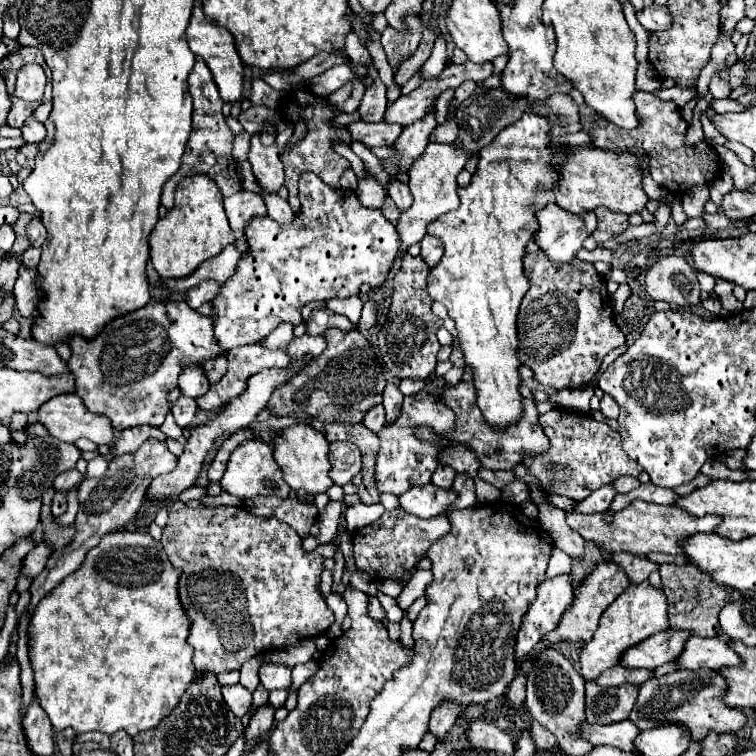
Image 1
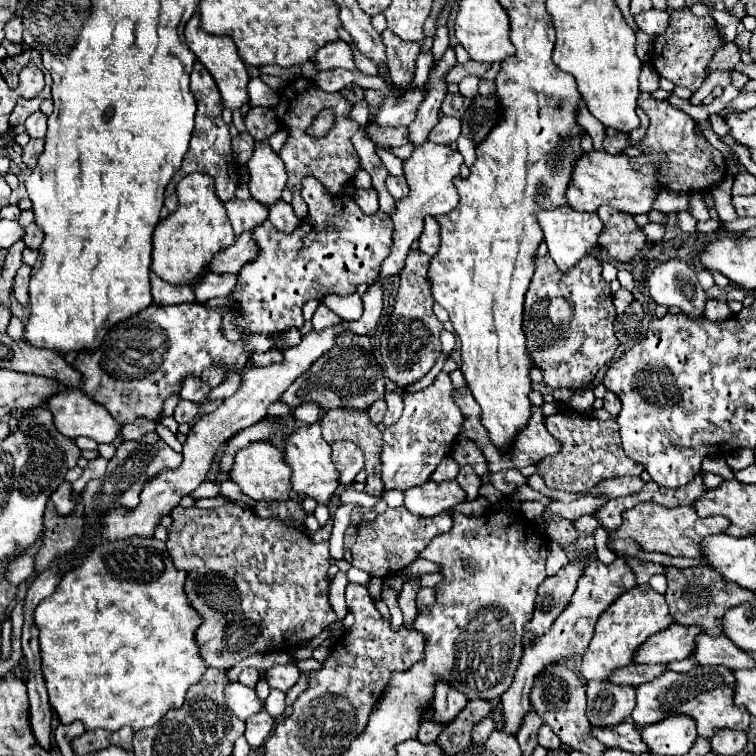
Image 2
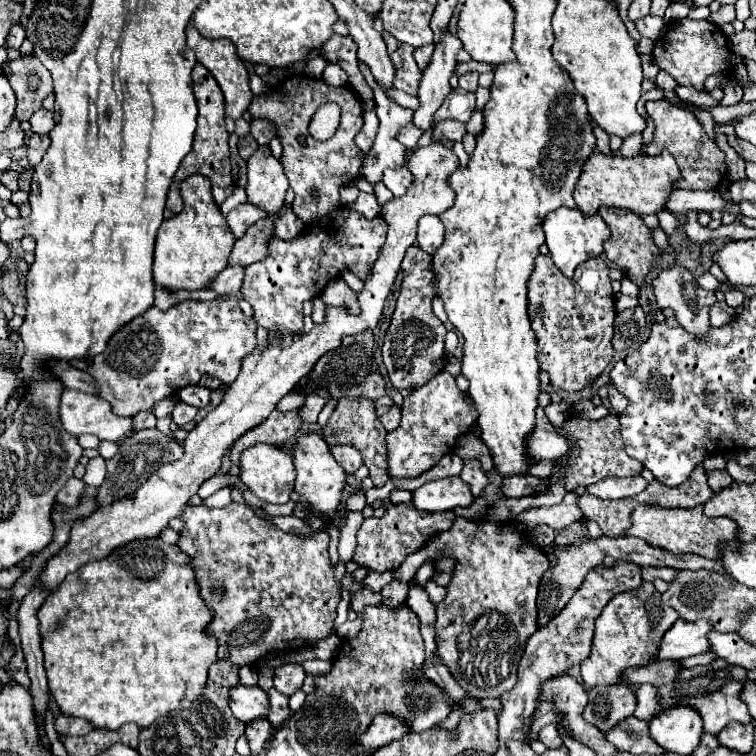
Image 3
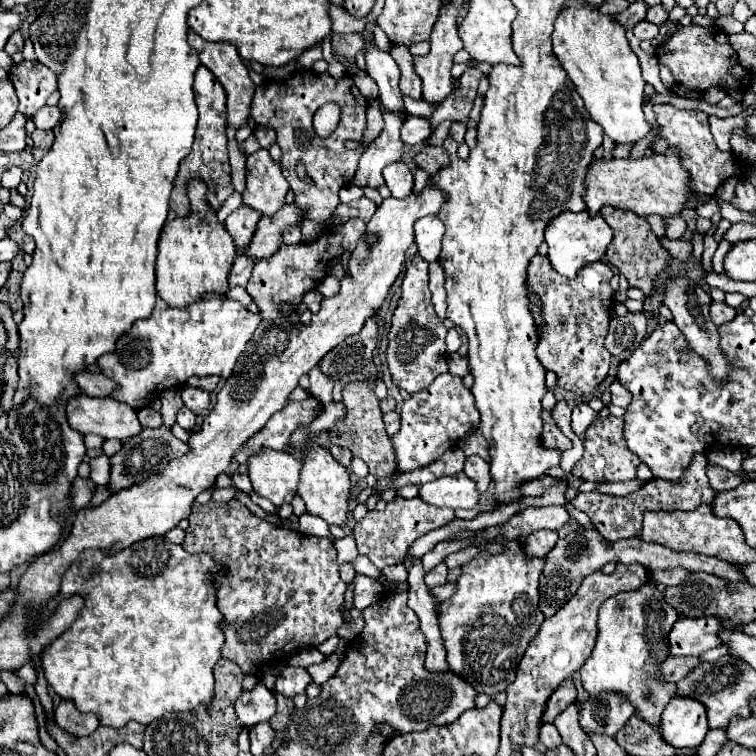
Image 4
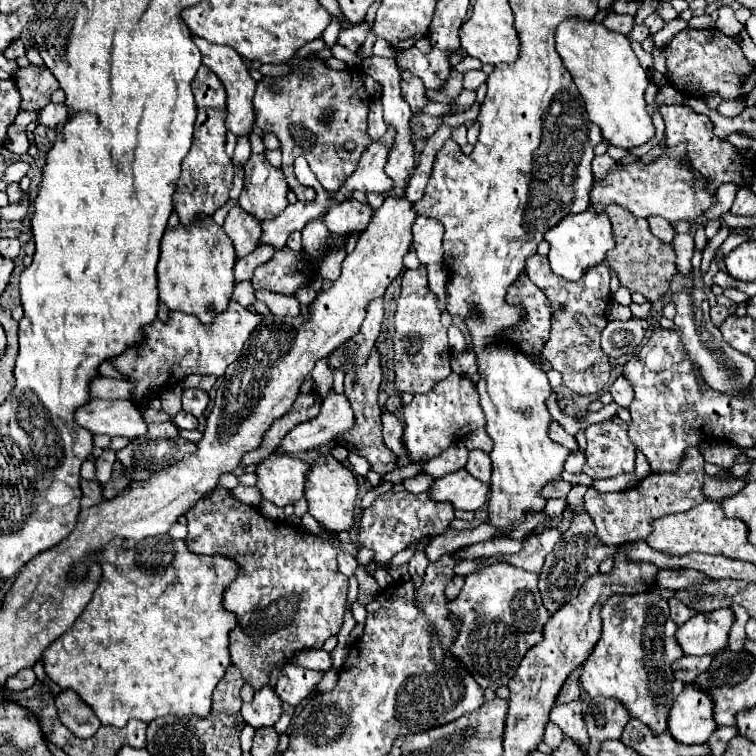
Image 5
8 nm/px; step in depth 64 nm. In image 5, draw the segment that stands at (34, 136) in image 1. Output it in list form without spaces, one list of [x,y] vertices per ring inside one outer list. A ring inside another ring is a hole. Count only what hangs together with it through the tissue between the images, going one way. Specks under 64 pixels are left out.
[[[48,104],[46,108],[40,110],[40,118],[38,118],[38,124],[44,124],[44,126],[50,126],[50,128],[56,128],[58,124],[66,122],[70,116],[70,110],[66,104]]]

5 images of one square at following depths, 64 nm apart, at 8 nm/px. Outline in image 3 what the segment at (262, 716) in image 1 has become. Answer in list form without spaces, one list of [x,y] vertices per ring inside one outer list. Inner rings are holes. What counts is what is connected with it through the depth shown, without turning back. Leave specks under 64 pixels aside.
[[[260,718],[260,720],[254,720],[252,724],[248,724],[246,738],[248,738],[252,754],[260,754],[264,750],[266,742],[272,738],[272,734],[274,734],[274,730],[266,718]]]

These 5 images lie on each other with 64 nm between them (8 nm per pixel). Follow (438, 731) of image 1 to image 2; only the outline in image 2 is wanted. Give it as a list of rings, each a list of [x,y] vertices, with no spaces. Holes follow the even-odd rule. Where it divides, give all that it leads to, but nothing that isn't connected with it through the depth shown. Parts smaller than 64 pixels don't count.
[[[436,680],[436,698],[434,698],[434,720],[450,722],[458,716],[458,712],[468,704],[468,698],[462,692],[456,692],[452,684],[444,684],[444,680]]]

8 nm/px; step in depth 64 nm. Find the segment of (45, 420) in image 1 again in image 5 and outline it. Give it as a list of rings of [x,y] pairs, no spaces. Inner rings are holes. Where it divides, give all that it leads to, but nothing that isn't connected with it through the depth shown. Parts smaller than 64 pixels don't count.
[[[94,398],[86,406],[76,410],[76,424],[94,432],[108,436],[126,436],[130,440],[144,436],[148,424],[140,408],[130,400],[98,400]]]

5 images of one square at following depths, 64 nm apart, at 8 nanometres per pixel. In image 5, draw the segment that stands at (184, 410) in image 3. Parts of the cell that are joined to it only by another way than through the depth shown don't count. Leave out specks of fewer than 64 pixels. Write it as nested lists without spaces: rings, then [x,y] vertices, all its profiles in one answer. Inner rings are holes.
[[[180,410],[180,412],[172,418],[172,422],[174,422],[178,428],[182,428],[182,430],[196,430],[196,428],[198,428],[198,420],[196,420],[192,414],[186,414],[184,410]]]

